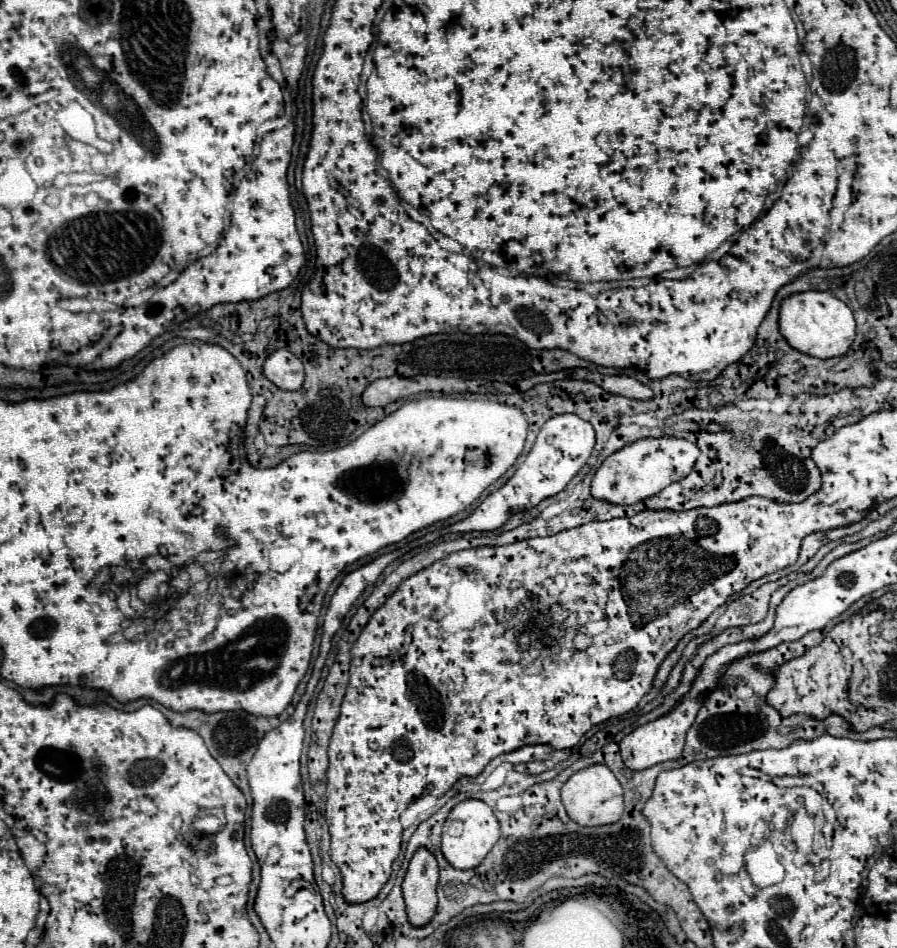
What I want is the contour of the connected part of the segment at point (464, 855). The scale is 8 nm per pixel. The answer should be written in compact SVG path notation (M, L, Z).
M464 800L460 804L456 804L442 828L442 852L444 858L458 870L470 870L476 868L484 856L492 850L492 846L498 842L500 838L500 824L492 812L492 808L488 804L484 804L482 800Z

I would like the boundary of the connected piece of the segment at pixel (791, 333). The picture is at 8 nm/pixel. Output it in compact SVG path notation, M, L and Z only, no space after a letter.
M816 290L798 292L784 298L780 304L778 324L780 324L780 334L792 348L816 358L842 356L850 348L856 332L852 310L830 292L816 292Z

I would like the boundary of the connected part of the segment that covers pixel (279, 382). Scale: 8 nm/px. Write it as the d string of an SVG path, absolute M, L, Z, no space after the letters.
M288 350L272 352L264 362L264 374L282 390L298 390L304 380L304 368Z

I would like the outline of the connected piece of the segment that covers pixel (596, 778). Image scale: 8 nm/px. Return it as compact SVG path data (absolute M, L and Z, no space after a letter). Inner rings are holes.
M592 764L588 768L578 770L568 778L568 782L562 786L562 802L568 812L568 816L578 822L580 826L600 826L600 824L612 824L618 822L624 812L622 802L622 786L618 778L612 774L612 770L604 764Z

